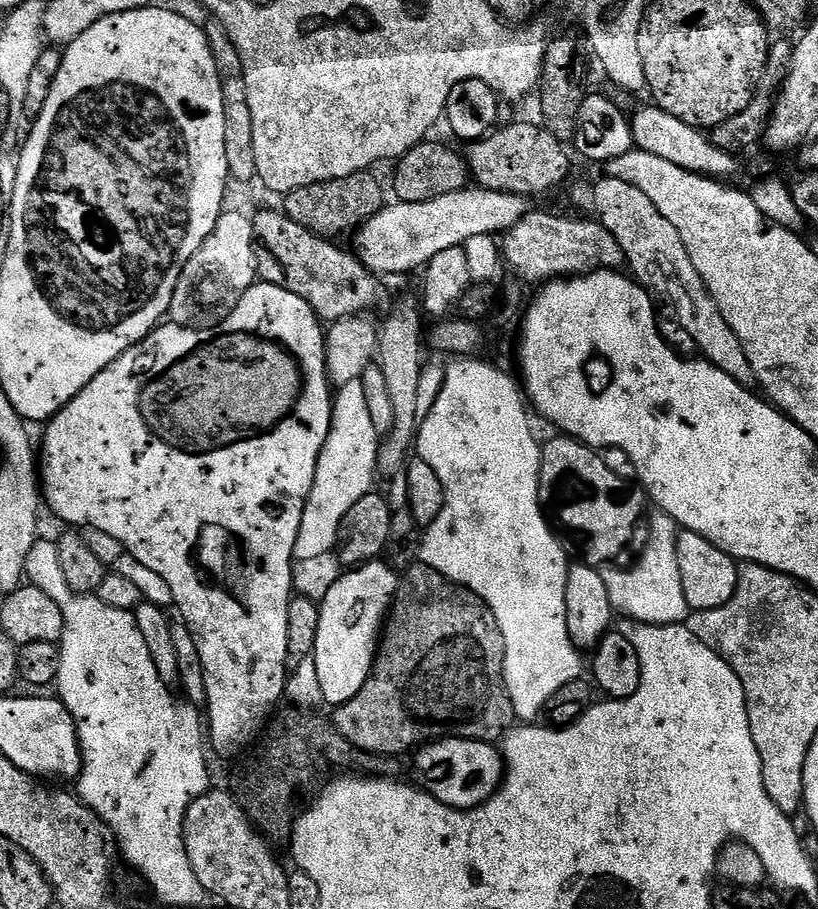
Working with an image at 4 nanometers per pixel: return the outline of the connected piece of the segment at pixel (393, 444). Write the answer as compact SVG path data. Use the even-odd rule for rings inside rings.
M404 300L400 304L400 309L390 313L388 321L384 325L381 323L378 328L374 364L375 367L382 370L382 378L386 378L386 387L390 389L390 403L394 409L394 424L386 439L381 443L380 452L376 455L376 463L379 471L383 475L385 472L386 475L390 476L389 478L395 477L405 467L406 461L413 451L418 431L416 419L418 382L426 360L424 357L426 348L422 343L422 328L420 332L420 316L422 317L421 305L417 301L415 304L412 300Z

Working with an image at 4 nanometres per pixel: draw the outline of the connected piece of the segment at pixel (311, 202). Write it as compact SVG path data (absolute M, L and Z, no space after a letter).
M371 171L355 172L346 178L334 178L330 182L318 182L314 186L302 186L283 197L282 211L298 226L310 230L316 236L340 238L355 233L371 216L385 207L384 188L372 177Z

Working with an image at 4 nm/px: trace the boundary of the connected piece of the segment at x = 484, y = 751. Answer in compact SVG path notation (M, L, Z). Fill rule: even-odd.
M441 738L425 744L415 753L412 768L416 771L415 783L429 792L438 802L451 808L467 810L485 804L500 787L505 770L504 760L486 740L453 740Z

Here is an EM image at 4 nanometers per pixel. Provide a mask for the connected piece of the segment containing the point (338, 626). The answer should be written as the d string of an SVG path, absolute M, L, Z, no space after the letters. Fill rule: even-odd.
M387 562L364 564L345 571L319 602L318 638L312 651L318 666L318 686L323 703L339 706L350 702L366 682L376 661L382 625L392 607L398 583L397 569Z

